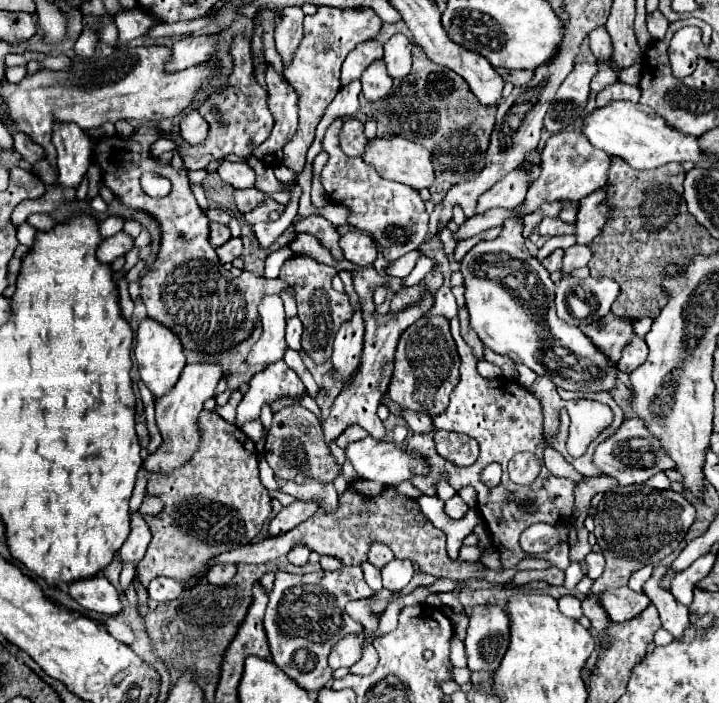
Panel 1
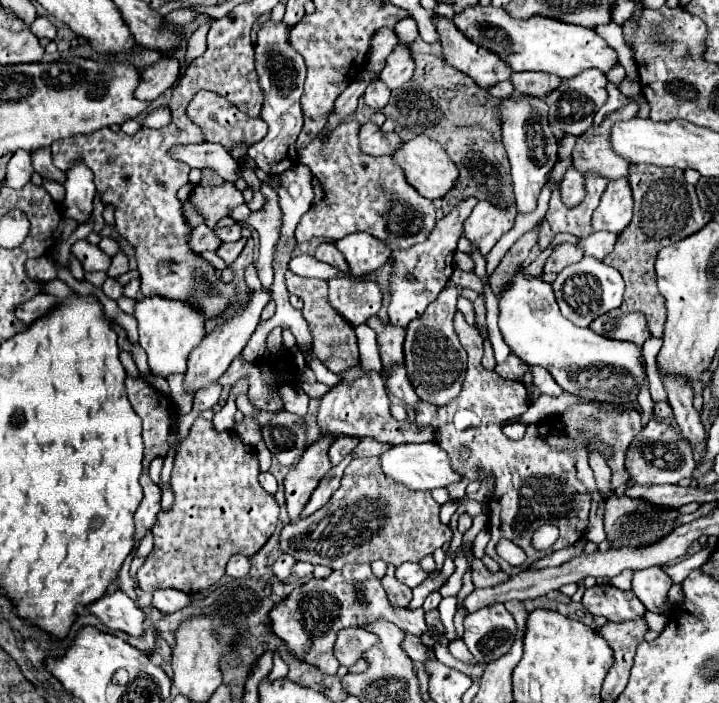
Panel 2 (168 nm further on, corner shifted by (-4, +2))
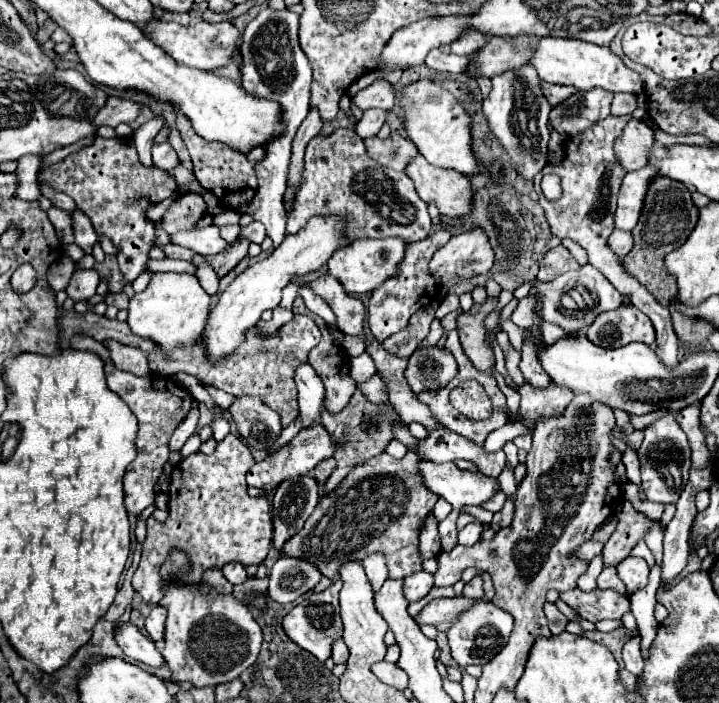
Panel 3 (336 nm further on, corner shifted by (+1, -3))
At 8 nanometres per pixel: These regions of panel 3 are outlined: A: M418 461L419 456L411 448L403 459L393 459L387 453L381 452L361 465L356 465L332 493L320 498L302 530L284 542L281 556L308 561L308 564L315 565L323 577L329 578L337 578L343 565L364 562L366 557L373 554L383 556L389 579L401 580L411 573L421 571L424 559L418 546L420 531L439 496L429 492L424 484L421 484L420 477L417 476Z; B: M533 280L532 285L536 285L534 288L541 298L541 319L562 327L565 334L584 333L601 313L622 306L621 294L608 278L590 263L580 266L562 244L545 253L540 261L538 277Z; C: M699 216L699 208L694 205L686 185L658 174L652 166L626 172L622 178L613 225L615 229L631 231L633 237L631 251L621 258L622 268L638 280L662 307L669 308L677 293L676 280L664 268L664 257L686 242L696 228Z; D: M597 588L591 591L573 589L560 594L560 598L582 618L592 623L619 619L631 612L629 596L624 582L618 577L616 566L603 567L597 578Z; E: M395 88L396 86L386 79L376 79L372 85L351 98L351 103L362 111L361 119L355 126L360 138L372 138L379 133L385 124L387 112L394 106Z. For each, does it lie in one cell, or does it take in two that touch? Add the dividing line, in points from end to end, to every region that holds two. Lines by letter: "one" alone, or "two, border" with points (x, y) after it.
A: one
B: two, border (581, 266), (577, 269), (567, 270), (551, 280), (542, 281), (538, 277)
C: two, border (657, 174), (648, 181), (644, 190), (639, 216), (631, 230)
D: two, border (596, 588), (612, 589), (625, 594)
E: two, border (387, 111), (379, 107), (370, 107), (362, 112)

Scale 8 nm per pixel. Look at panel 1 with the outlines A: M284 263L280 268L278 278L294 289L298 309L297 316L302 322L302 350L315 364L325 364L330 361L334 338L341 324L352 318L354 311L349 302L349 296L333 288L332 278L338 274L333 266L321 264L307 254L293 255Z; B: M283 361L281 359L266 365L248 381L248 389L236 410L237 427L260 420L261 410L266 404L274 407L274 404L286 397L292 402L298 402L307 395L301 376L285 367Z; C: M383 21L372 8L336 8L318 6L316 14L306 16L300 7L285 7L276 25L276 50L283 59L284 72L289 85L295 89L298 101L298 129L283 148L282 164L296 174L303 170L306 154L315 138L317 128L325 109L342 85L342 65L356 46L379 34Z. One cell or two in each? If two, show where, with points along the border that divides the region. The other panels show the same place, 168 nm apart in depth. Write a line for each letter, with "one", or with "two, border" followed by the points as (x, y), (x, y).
A: one
B: one
C: two, border (305, 15), (303, 17), (303, 34), (300, 42), (297, 45), (292, 60), (284, 67)

